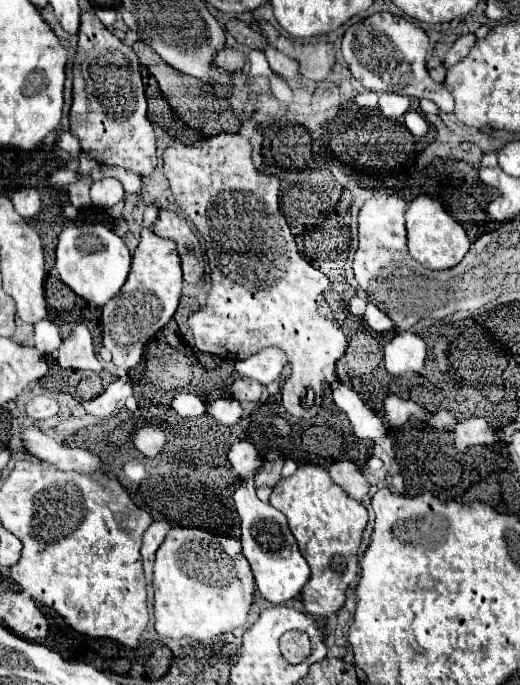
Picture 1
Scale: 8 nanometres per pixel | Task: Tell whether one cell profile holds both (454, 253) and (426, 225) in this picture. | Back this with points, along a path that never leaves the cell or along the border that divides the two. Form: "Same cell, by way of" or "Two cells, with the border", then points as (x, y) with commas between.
Same cell, by way of (442, 236)

